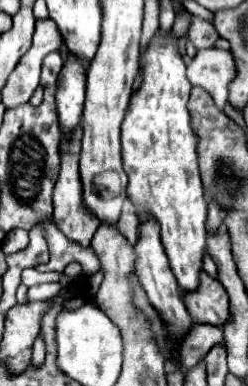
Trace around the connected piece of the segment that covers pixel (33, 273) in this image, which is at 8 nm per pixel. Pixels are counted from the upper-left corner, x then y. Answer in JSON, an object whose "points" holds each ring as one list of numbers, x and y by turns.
{"points":[[25,269,23,271,23,285,33,287,33,285,41,285,41,283,59,281,59,277,61,277,61,273,37,273,37,269]]}

